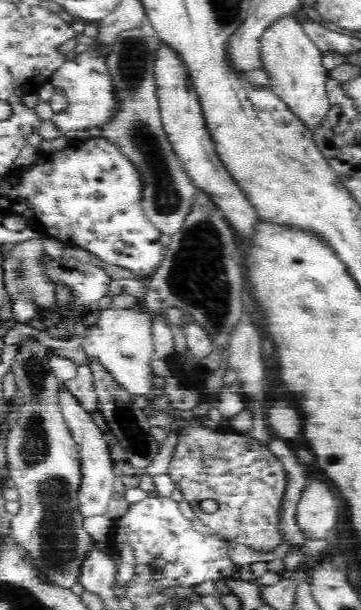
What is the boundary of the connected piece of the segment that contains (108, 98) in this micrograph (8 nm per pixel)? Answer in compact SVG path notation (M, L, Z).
M85 52L78 55L72 61L65 61L63 66L55 70L50 83L54 88L63 89L63 93L69 102L69 105L55 114L52 121L67 133L74 130L88 130L91 127L104 125L112 116L116 101L113 96L113 85L105 66L105 62L97 58L95 54Z

